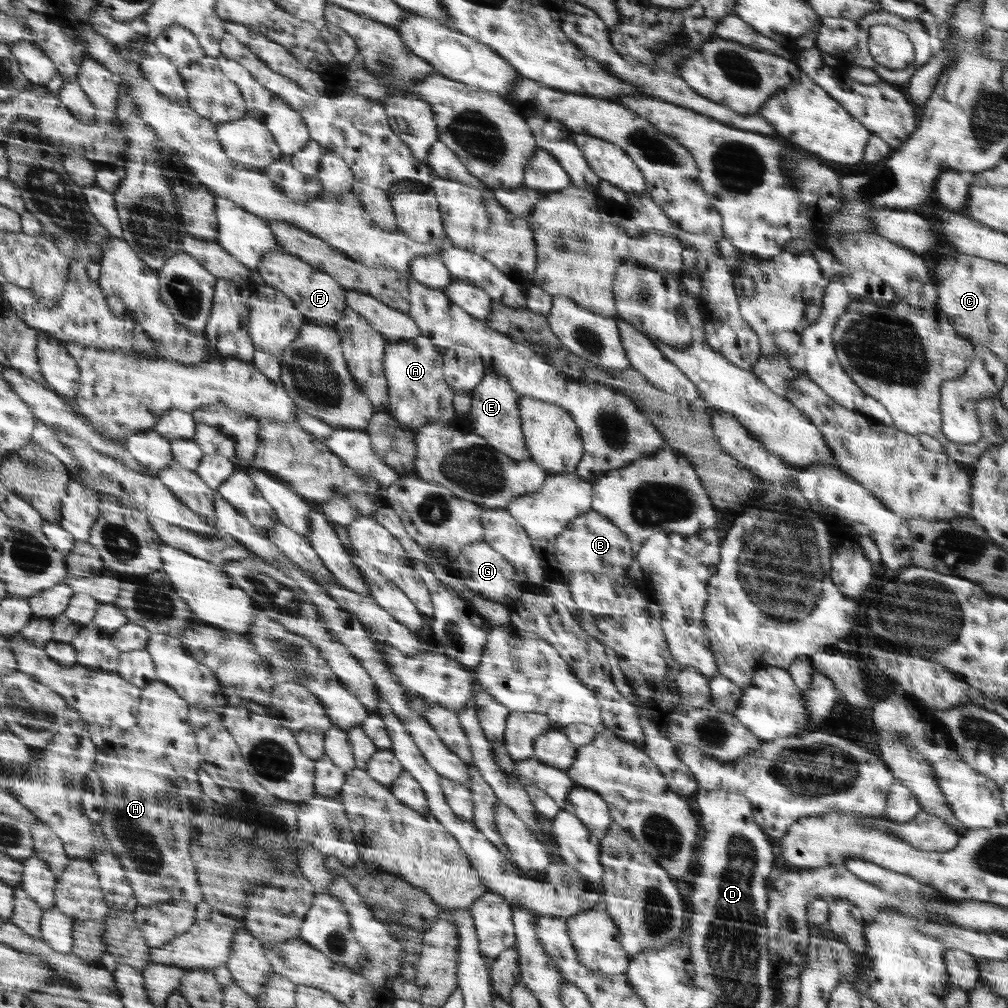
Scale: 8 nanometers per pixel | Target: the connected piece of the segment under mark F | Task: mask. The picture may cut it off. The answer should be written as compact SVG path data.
M280 246L264 255L263 261L257 268L260 277L268 286L283 291L296 308L303 312L308 323L316 323L320 326L330 327L338 324L343 318L346 302L344 302L344 288L338 280L332 279L327 272L312 267L310 263L303 262L301 258L289 254Z

